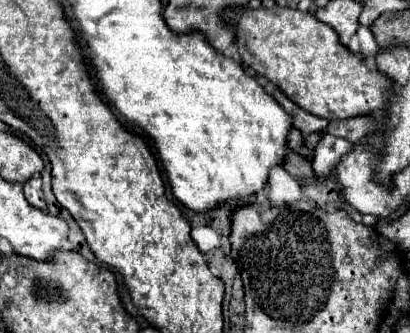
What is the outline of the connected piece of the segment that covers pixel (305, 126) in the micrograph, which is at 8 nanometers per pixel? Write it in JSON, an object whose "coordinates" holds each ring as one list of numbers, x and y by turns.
{"coordinates":[[274,89,272,97,280,103,280,107,282,107,286,113,290,113,292,125,294,125,296,129,300,129,304,135,314,133,314,131,326,131,326,125,328,125,326,119,320,119,320,117,316,117,316,115,308,115,302,107,298,107,294,101,290,101,280,89]]}

